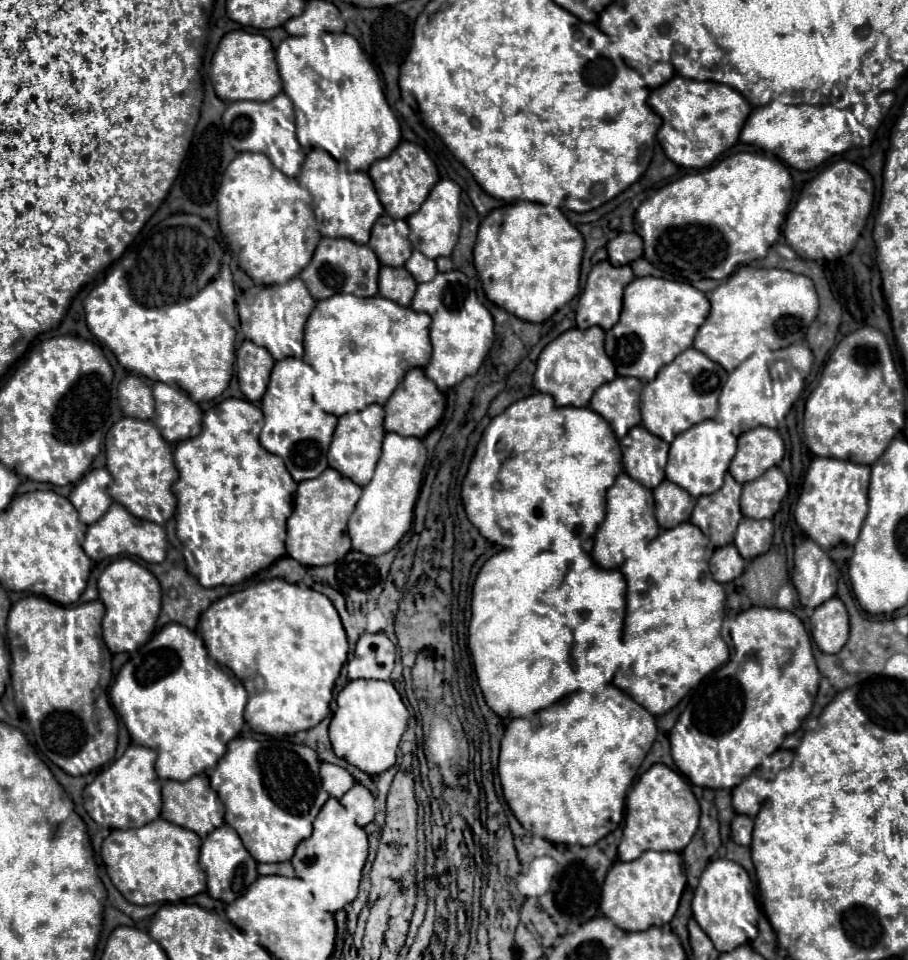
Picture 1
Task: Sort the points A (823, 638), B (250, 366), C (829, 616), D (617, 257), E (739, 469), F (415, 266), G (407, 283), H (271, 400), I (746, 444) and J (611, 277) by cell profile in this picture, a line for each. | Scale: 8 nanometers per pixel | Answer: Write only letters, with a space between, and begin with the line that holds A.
A C
B
D
E I
F
G
H
J

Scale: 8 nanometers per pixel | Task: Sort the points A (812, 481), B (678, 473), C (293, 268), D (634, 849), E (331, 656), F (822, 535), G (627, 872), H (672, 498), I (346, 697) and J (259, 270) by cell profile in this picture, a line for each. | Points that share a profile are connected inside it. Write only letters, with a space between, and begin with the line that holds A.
A F
B
C J
D
E
G
H
I

